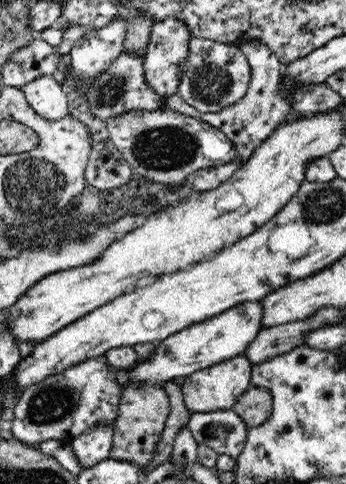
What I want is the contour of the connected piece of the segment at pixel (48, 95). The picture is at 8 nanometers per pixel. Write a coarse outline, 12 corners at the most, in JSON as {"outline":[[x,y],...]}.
{"outline":[[51,75],[22,88],[34,111],[56,121],[69,114],[68,96]]}

